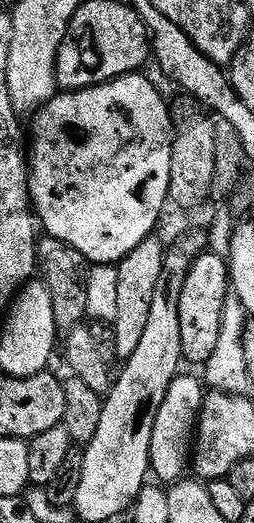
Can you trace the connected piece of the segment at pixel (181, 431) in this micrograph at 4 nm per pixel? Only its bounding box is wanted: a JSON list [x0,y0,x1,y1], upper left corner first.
[150,374,204,486]

